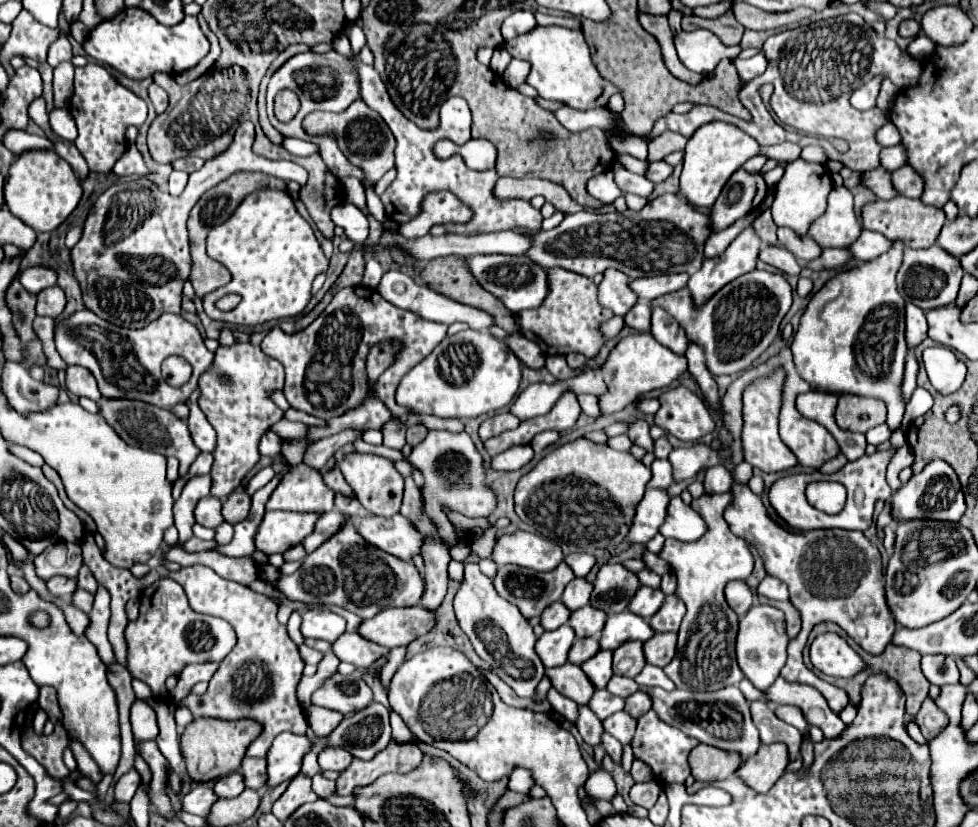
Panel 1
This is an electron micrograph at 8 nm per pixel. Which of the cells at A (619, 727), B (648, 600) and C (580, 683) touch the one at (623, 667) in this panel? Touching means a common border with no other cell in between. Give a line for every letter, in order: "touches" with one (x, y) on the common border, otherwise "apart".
A: apart
B: apart
C: apart

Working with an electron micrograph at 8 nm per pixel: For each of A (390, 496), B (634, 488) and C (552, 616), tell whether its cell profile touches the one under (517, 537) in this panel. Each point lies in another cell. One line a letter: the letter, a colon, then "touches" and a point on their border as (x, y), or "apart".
A: apart
B: touches (547, 538)
C: apart

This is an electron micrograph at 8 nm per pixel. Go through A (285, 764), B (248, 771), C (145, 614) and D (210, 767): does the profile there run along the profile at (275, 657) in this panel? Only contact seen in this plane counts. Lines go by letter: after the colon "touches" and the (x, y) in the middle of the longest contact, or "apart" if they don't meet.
A: touches (281, 733)
B: touches (255, 757)
C: touches (197, 611)
D: touches (236, 720)

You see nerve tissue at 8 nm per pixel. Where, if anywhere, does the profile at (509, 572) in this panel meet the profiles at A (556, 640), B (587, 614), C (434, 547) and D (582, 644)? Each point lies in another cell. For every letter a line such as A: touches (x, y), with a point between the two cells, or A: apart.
A: apart
B: apart
C: apart
D: apart

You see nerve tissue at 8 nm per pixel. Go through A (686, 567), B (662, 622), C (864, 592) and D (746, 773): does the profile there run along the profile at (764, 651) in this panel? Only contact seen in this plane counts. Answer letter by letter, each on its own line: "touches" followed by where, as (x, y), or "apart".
A: touches (735, 651)
B: apart
C: touches (786, 657)
D: apart

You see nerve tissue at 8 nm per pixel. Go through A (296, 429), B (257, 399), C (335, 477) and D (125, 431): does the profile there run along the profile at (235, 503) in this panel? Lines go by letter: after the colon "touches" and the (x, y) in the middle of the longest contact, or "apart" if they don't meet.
A: apart
B: touches (228, 496)
C: apart
D: apart

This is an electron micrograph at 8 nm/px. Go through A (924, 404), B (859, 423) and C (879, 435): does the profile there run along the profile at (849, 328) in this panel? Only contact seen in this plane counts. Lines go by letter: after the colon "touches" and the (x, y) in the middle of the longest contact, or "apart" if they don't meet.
A: touches (902, 416)
B: touches (873, 398)
C: touches (888, 427)

